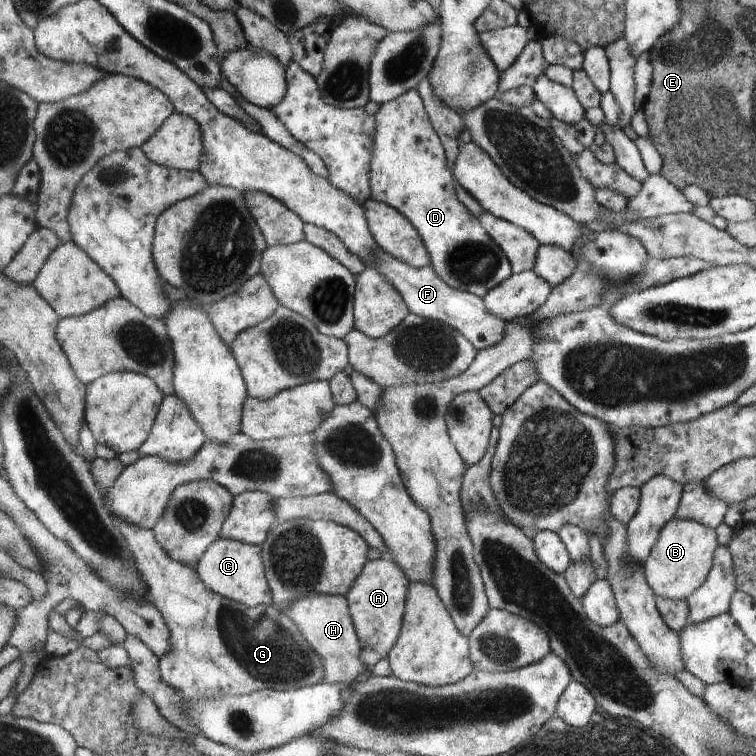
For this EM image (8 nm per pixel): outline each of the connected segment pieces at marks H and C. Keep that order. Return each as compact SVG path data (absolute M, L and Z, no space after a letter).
M312 594L311 596L298 598L283 611L300 628L307 642L311 643L315 651L324 660L327 683L357 682L363 673L371 670L362 661L362 646L358 632L354 626L354 620L350 613L350 604L346 596Z
M221 536L210 546L205 556L197 562L196 570L202 581L212 591L226 599L243 603L251 608L259 605L275 606L264 569L260 545L250 545L241 541L224 539Z

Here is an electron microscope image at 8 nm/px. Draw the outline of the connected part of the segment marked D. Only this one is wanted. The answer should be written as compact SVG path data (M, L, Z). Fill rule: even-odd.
M417 89L409 91L391 102L382 104L375 116L378 129L370 174L372 198L395 207L410 219L430 251L434 272L449 286L484 299L491 289L511 278L514 274L512 264L499 243L485 230L480 218L473 216L458 197L456 178L448 162L446 147L443 146L438 131L434 129L430 115L427 114L422 94Z

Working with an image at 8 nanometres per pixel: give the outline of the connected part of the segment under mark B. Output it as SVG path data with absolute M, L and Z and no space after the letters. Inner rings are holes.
M671 519L662 526L655 544L642 562L642 570L649 588L666 599L686 599L697 590L712 565L713 551L718 545L714 529L691 519Z

